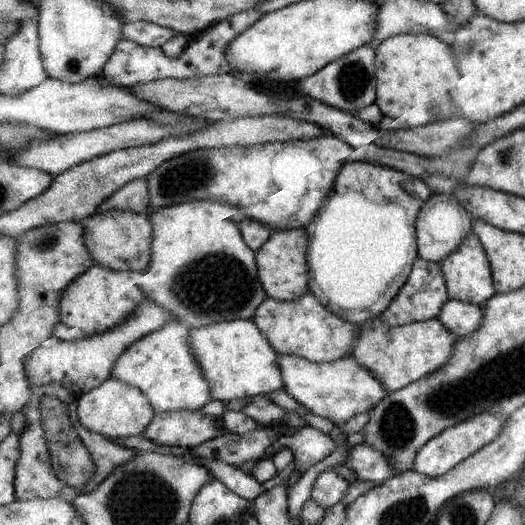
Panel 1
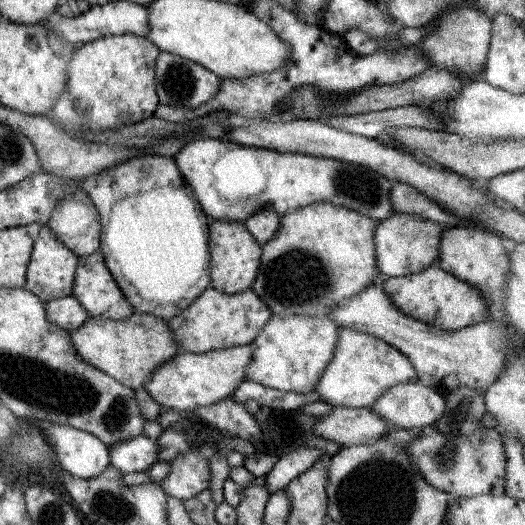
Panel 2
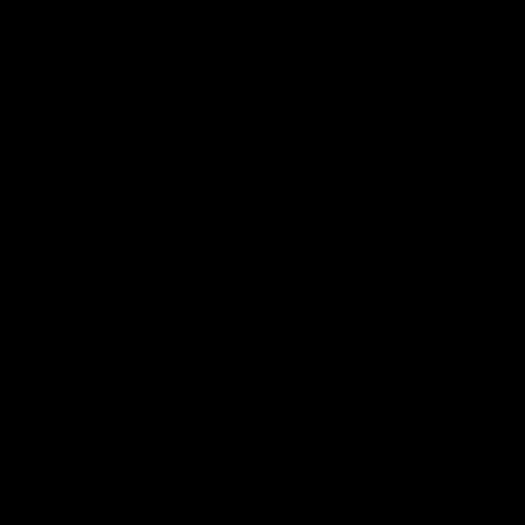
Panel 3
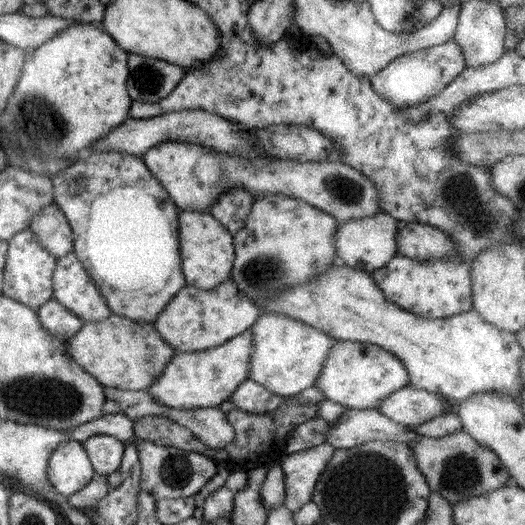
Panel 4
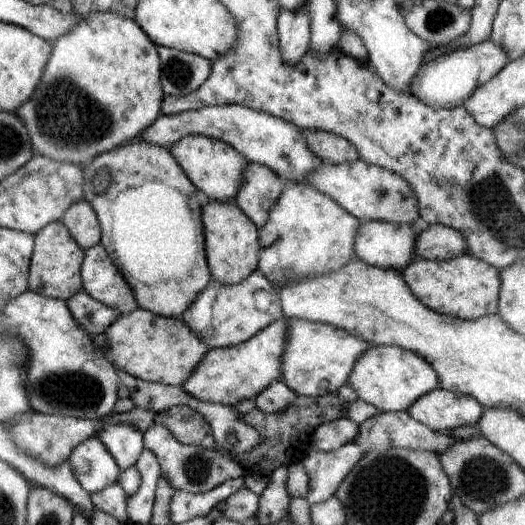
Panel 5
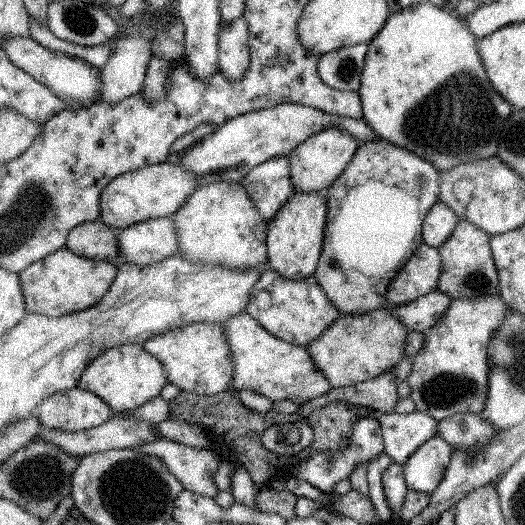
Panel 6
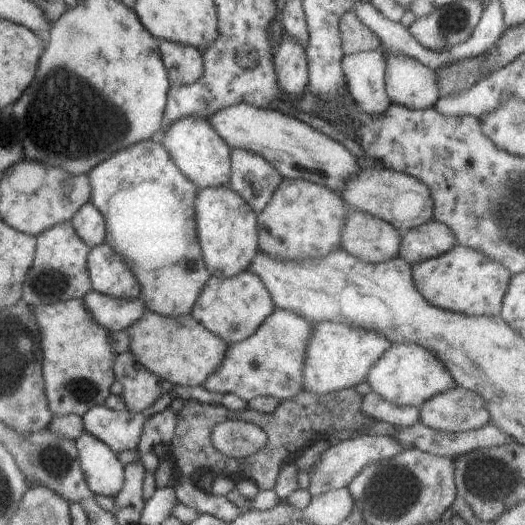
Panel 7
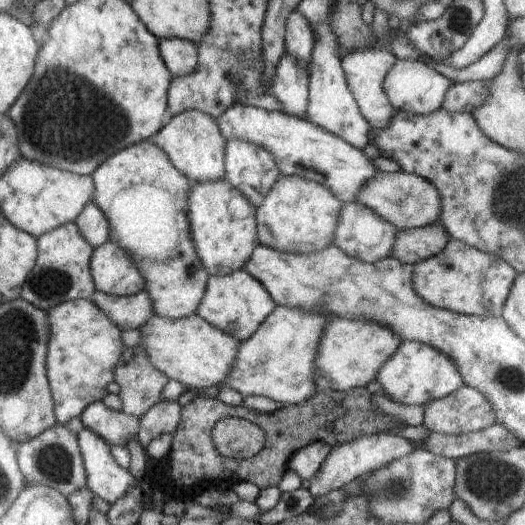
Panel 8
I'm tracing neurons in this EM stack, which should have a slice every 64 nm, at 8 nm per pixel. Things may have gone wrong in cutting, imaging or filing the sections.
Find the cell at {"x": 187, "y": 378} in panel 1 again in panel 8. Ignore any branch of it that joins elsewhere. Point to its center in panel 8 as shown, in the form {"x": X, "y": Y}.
{"x": 417, "y": 373}

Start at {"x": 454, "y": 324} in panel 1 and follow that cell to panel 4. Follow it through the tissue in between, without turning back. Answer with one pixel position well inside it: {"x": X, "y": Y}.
{"x": 62, "y": 324}

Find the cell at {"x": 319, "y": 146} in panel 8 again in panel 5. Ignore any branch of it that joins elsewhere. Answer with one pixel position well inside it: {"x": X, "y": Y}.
{"x": 277, "y": 144}

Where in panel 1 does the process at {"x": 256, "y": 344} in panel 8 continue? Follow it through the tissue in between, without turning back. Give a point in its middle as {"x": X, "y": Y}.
{"x": 338, "y": 390}

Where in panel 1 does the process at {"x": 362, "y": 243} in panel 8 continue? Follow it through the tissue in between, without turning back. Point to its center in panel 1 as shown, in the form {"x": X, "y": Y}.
{"x": 121, "y": 241}

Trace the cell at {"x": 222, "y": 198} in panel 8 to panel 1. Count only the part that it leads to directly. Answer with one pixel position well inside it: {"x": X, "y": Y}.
{"x": 282, "y": 263}

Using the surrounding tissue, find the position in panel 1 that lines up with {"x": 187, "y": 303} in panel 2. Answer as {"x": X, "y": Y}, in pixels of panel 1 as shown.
{"x": 329, "y": 307}

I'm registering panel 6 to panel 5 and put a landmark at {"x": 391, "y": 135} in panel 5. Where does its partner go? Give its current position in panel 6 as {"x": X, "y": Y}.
{"x": 133, "y": 135}

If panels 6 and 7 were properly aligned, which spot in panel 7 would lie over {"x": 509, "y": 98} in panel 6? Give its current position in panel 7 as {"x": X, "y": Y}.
{"x": 15, "y": 98}

